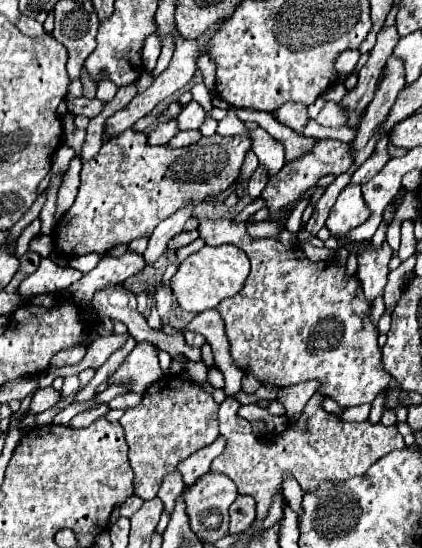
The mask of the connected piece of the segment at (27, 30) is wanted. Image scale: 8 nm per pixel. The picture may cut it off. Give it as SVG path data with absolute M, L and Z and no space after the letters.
M20 16L20 18L16 20L16 26L18 26L18 30L20 30L22 34L26 34L26 36L42 36L42 34L44 34L42 24L36 22L34 18L28 18L28 16Z

